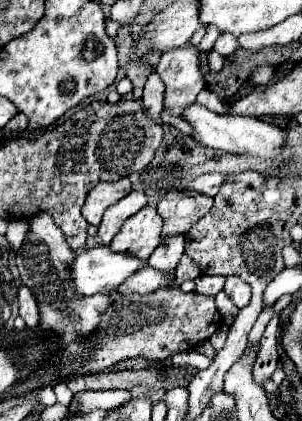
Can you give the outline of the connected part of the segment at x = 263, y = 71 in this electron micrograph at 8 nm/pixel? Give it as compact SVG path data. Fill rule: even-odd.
M261 66L261 68L257 68L257 72L253 72L253 78L249 78L249 82L253 82L253 84L259 84L259 86L263 86L263 84L269 84L269 80L271 80L271 76L273 76L273 70L275 70L275 68Z

